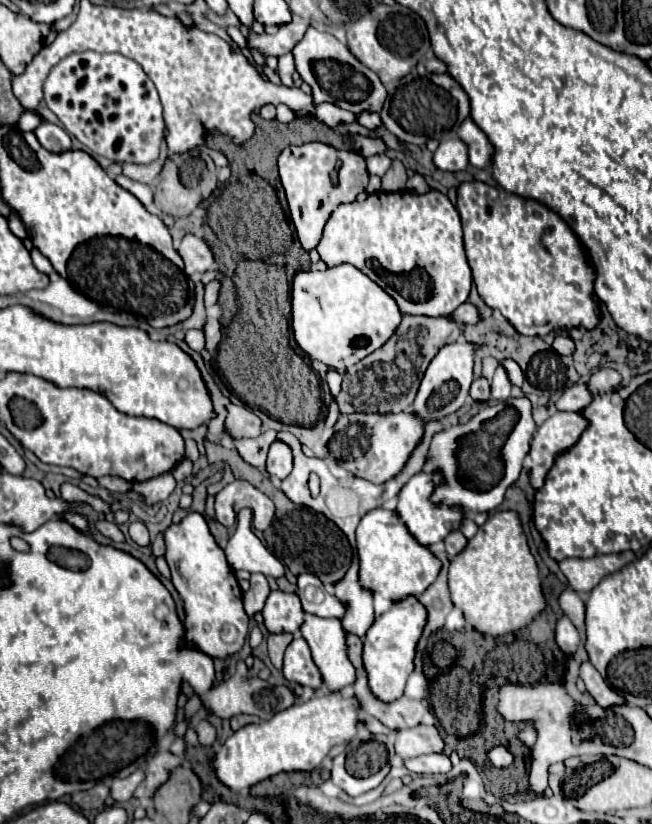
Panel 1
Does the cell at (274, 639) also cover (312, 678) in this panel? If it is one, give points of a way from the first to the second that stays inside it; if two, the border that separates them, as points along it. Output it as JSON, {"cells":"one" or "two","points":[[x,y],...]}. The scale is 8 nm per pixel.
{"cells":"two","points":[[280,672],[283,668],[285,649],[287,649],[288,644],[291,643],[291,641],[294,639],[294,634]]}

